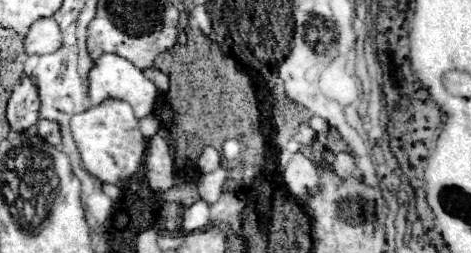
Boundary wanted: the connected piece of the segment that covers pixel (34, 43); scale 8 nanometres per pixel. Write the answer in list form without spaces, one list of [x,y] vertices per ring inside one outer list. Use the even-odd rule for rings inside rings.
[[[52,17],[38,19],[32,23],[30,33],[24,39],[24,49],[28,55],[54,53],[62,45],[62,31]]]

